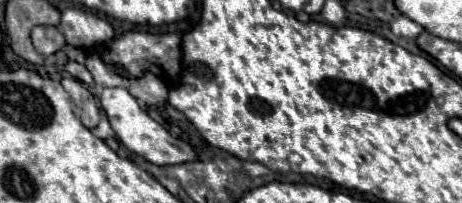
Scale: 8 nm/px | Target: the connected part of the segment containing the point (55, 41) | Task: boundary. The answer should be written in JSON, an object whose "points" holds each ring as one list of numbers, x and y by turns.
{"points":[[36,26,32,30,32,44,36,48,36,52,50,56,54,52,58,52,60,48,66,46,64,36,58,32,56,26]]}

